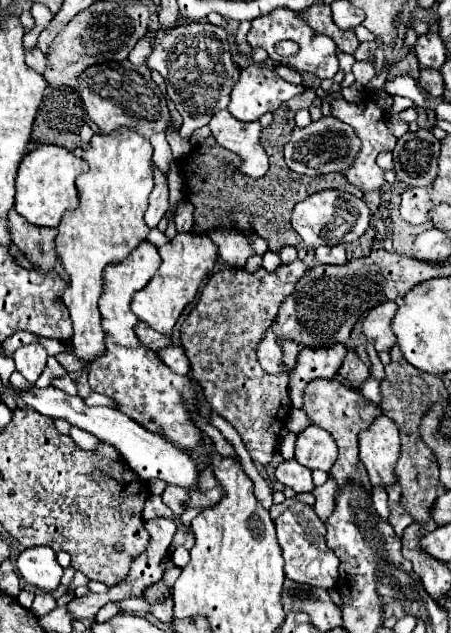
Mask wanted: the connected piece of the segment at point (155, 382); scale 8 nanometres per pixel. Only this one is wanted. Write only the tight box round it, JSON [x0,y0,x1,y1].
[88,240,202,452]

